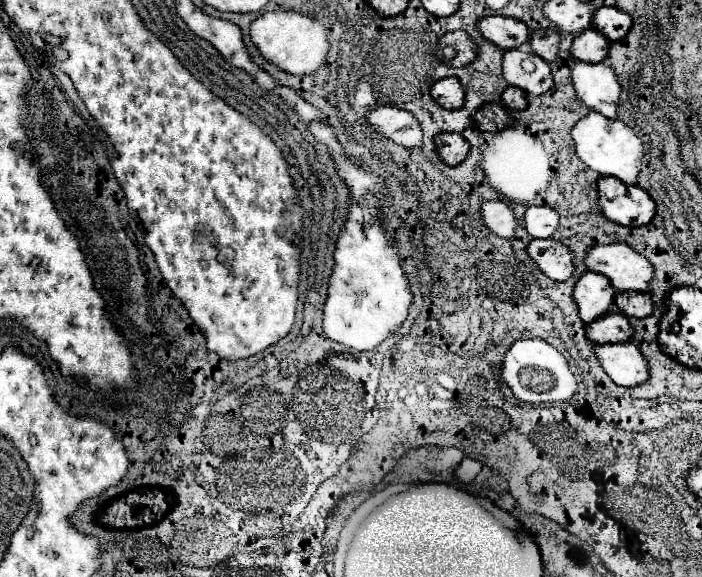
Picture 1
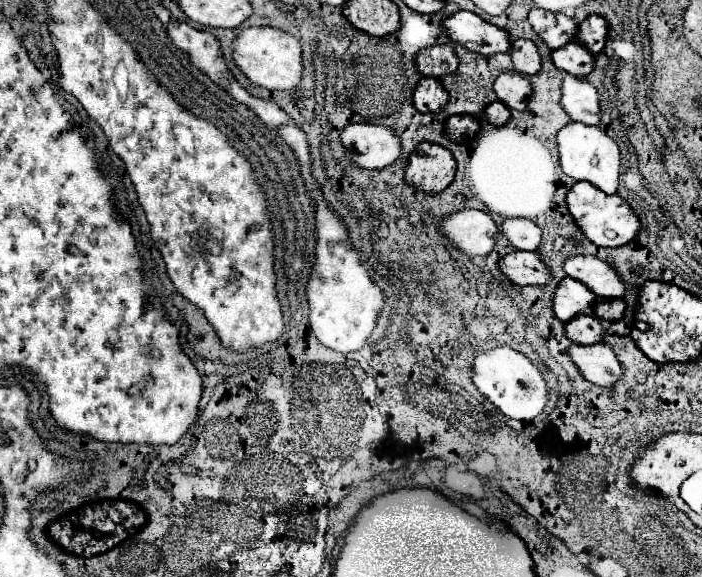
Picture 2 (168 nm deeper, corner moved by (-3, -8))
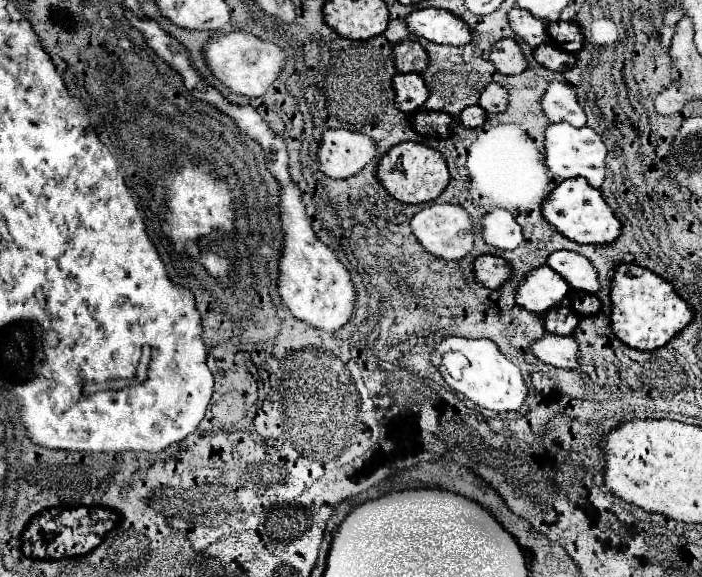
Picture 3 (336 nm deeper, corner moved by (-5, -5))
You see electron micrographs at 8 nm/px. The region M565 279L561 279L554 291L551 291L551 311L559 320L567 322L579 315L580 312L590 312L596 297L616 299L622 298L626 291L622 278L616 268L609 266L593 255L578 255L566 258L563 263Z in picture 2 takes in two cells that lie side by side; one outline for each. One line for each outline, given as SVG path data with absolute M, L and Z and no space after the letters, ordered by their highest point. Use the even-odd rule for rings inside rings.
M578 255L566 258L563 271L571 279L592 291L596 297L616 299L622 298L626 291L622 278L617 274L616 268L609 266L593 255Z
M566 276L559 281L556 289L551 291L551 311L559 320L567 322L580 312L590 312L595 298L583 283Z

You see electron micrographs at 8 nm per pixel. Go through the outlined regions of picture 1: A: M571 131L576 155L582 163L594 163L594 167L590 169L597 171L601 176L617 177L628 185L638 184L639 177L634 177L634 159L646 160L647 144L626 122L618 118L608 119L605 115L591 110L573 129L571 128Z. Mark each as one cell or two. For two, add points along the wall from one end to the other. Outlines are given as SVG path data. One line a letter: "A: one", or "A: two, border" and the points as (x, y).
A: one

